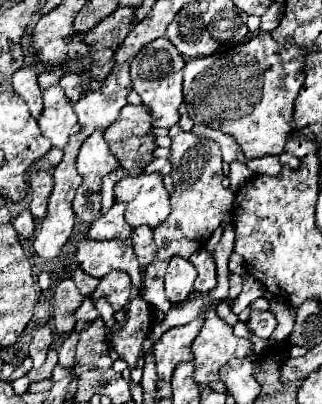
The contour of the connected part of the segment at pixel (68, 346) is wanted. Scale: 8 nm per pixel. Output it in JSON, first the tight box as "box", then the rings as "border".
{"box":[59,331,77,367],"border":[[[73,331],[59,349],[59,365],[61,367],[73,367],[75,365],[75,345],[77,345],[77,333]]]}

